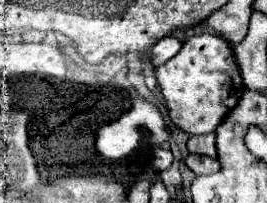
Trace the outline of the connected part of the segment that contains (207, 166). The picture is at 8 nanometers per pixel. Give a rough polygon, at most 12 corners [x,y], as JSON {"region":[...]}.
{"region":[[189,154],[185,164],[199,174],[213,174],[219,162],[209,156]]}

